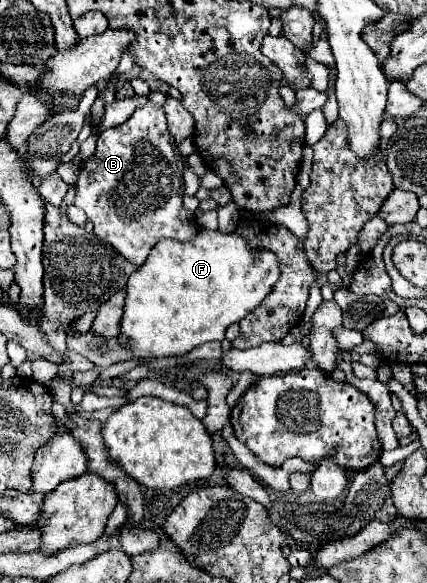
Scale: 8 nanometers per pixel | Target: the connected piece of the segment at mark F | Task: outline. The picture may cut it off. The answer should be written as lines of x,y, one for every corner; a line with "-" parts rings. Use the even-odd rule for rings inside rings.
201,229
195,239
185,243
163,239
151,249
147,261
127,281
119,337
125,343
131,343
137,359
185,355
201,343
223,341
225,329
239,323
251,309
255,309
267,297
267,293
271,293
275,281
279,281
279,261
275,253
247,245
247,239
237,231
221,233
219,229

